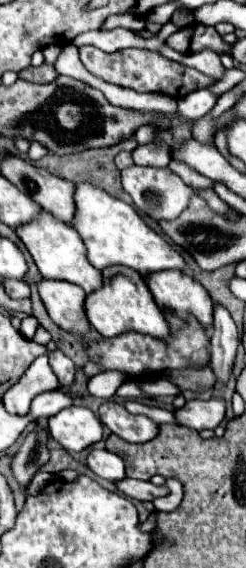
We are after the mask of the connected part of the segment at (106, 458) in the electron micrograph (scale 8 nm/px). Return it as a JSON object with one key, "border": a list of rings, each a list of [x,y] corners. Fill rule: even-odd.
{"border":[[[92,449],[86,463],[102,479],[108,479],[108,481],[124,479],[122,459],[116,453],[110,453],[108,449]]]}

